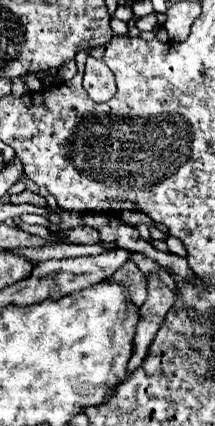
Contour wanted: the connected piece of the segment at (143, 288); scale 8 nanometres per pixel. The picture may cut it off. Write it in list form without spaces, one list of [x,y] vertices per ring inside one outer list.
[[[126,260],[122,264],[122,268],[118,268],[114,272],[114,276],[108,278],[108,280],[124,286],[130,294],[130,300],[136,304],[136,308],[140,308],[144,304],[146,294],[148,294],[148,282],[146,282],[146,276],[140,272],[140,268],[134,262]]]

